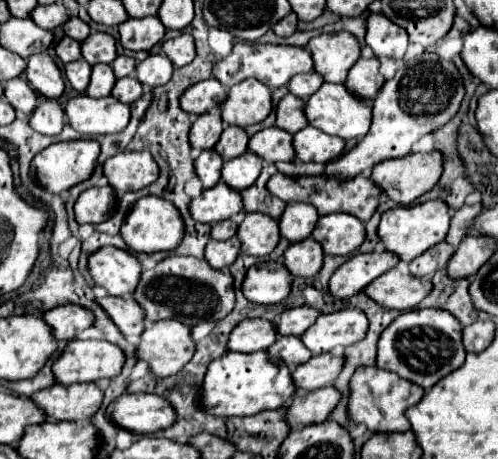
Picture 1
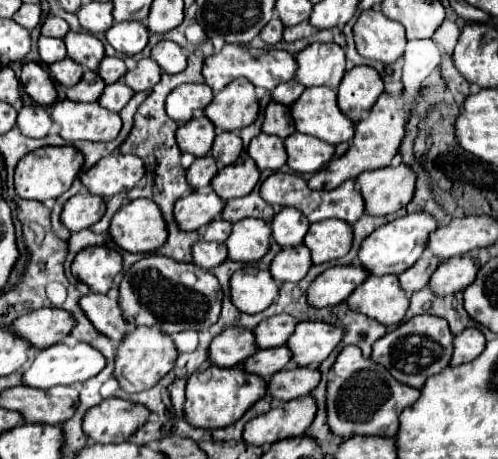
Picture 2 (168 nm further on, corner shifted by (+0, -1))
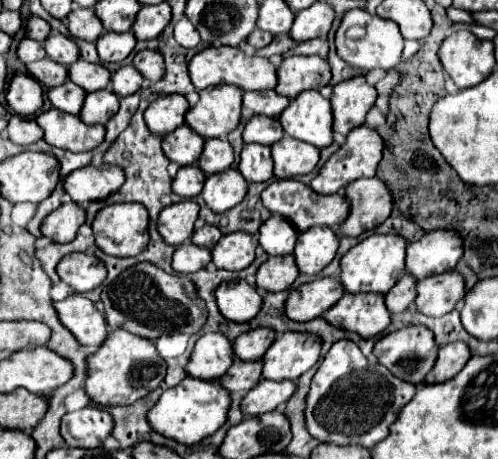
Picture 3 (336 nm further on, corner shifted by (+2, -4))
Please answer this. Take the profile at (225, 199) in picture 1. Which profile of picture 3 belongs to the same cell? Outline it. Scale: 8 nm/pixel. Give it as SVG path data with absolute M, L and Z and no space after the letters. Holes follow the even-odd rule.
M192 199L172 203L170 207L160 211L158 233L162 235L166 245L178 247L192 237L196 219L198 219L198 205Z

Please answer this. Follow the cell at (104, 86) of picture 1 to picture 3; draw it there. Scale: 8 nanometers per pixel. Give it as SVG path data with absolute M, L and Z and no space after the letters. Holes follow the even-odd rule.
M66 81L64 85L52 87L48 91L48 99L50 99L52 107L58 111L64 111L64 113L72 113L72 115L80 113L84 97L86 97L86 91L80 89L78 85L72 85L72 81Z

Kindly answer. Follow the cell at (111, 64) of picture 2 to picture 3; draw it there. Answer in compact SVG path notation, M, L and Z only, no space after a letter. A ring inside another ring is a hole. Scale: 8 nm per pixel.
M78 59L68 67L68 79L80 85L86 93L90 93L90 91L100 91L108 87L110 71L104 65L94 65Z

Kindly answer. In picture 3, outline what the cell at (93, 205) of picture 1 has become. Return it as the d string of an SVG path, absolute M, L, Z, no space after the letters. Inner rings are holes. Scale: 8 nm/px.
M68 201L68 203L62 203L60 209L54 209L44 219L44 225L40 225L40 231L52 243L70 243L84 221L86 221L86 211L78 203Z

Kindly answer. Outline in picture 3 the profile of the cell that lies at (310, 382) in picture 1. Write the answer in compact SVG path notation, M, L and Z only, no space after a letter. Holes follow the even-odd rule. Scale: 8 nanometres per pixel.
M262 379L242 399L240 409L248 417L258 417L258 415L262 415L266 411L274 411L274 409L278 409L278 405L286 403L292 397L294 389L296 389L296 385L292 381L268 381L268 379Z

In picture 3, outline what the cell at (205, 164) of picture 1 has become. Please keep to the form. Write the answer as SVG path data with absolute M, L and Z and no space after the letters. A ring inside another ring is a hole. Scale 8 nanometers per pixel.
M198 165L180 167L172 181L172 193L178 197L186 197L186 199L196 197L204 187L204 179L206 179L206 175L200 173Z

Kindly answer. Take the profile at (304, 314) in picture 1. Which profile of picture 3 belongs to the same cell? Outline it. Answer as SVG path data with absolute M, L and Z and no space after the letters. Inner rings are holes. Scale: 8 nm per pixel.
M272 329L246 331L240 337L236 337L236 341L232 343L234 345L234 357L240 361L260 361L260 357L268 349L268 345L272 345L274 339L276 337L274 337Z

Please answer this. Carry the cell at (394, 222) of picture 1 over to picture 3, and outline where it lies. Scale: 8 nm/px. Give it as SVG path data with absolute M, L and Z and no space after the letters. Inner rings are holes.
M370 235L352 247L340 259L340 283L348 293L388 293L388 289L404 275L406 239L398 235Z

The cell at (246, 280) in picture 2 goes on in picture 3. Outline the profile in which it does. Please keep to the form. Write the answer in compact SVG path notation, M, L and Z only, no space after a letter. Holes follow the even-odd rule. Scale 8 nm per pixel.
M244 279L220 283L214 297L224 319L232 323L248 323L262 307L262 297L256 287L248 285Z

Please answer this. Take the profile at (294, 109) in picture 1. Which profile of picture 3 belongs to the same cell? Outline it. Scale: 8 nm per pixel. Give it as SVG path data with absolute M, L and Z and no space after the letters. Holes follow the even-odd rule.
M254 115L242 133L242 141L244 143L260 143L260 145L274 145L276 141L280 141L284 135L282 125L278 119L272 117L262 117L262 115Z

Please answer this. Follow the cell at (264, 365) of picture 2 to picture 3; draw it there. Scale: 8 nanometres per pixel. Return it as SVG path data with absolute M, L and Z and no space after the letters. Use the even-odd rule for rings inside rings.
M234 361L228 373L220 377L220 385L228 393L246 393L250 391L256 383L260 381L260 361L244 363L244 361Z

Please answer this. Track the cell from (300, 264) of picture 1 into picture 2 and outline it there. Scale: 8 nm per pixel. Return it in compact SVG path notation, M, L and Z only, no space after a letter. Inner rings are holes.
M306 246L282 248L270 264L270 272L280 282L300 282L312 268L310 250Z

